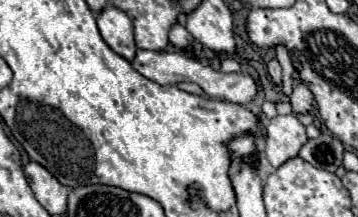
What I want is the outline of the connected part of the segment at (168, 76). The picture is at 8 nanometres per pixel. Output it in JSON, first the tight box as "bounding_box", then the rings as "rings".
{"bounding_box":[131,50,257,104],"rings":[[[137,50],[135,60],[131,62],[133,68],[147,76],[149,80],[155,80],[157,84],[179,84],[179,82],[195,82],[199,84],[205,94],[209,98],[221,98],[221,100],[229,100],[235,104],[245,104],[251,102],[257,94],[255,82],[251,76],[247,74],[223,74],[219,70],[215,70],[209,64],[203,64],[201,60],[197,62],[197,58],[189,58],[183,52],[149,52],[149,50]]]}

